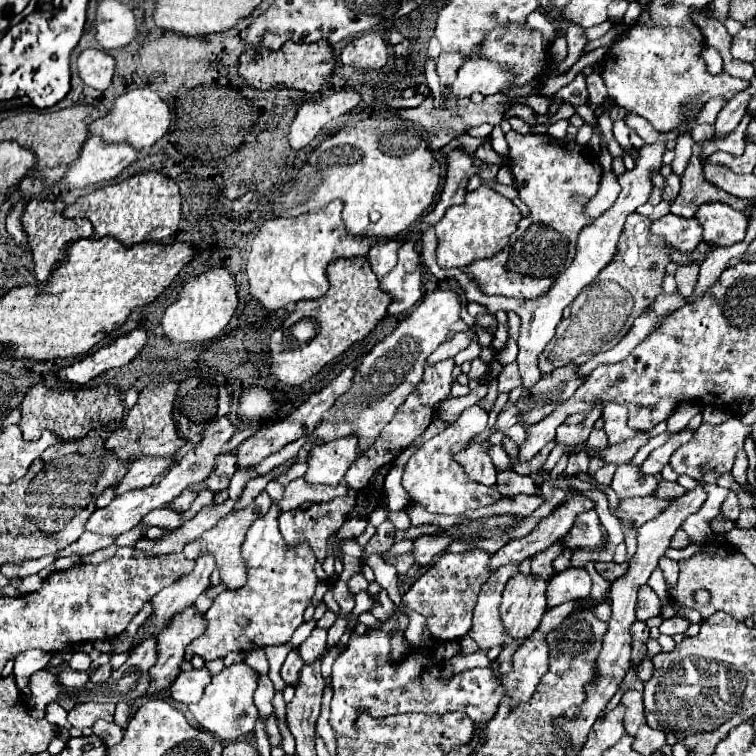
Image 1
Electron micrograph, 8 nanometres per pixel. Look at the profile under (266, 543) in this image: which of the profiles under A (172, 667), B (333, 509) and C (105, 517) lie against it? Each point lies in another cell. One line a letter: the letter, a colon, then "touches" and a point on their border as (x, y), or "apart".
A: touches (198, 635)
B: touches (294, 543)
C: apart

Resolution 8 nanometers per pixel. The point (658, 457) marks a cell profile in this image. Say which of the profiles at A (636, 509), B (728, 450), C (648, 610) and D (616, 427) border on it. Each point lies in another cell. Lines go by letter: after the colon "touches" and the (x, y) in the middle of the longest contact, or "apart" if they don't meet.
A: apart
B: touches (679, 446)
C: apart
D: apart

